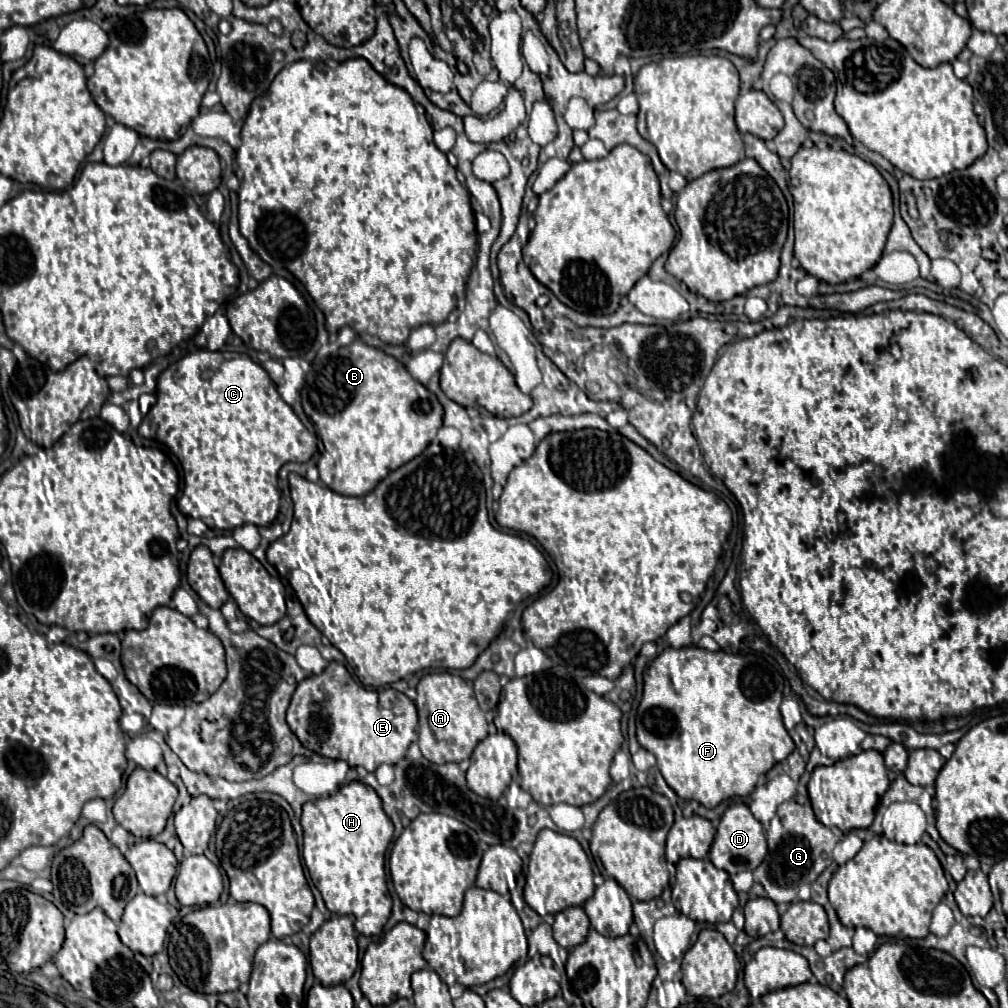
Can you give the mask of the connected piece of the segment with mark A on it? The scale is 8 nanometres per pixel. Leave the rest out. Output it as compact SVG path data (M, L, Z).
M434 672L422 676L416 690L418 746L424 758L434 764L468 760L476 744L488 734L488 722L474 698L472 684L450 672Z

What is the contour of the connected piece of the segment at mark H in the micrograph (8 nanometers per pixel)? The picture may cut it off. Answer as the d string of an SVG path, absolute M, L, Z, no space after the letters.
M358 780L348 782L332 796L306 802L300 824L304 830L302 858L326 908L334 914L356 916L354 928L364 936L380 934L392 910L384 854L392 840L394 824L382 810L376 790Z

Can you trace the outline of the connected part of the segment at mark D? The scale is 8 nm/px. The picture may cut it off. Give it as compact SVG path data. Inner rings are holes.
M742 802L732 804L726 808L726 812L720 818L720 824L716 828L716 836L710 848L710 860L716 868L726 870L728 874L738 874L744 870L756 870L764 856L768 852L766 846L766 836L764 836L764 828L762 824L752 816L750 808Z

